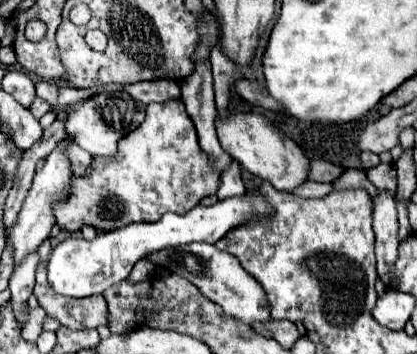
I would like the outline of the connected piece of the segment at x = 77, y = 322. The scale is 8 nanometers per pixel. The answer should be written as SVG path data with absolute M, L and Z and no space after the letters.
M43 241L37 249L41 263L37 269L37 283L33 295L37 297L39 305L47 311L49 317L57 319L61 325L69 329L95 329L107 325L107 303L103 295L93 295L87 299L71 299L55 293L47 281L47 259L52 252L49 241Z

